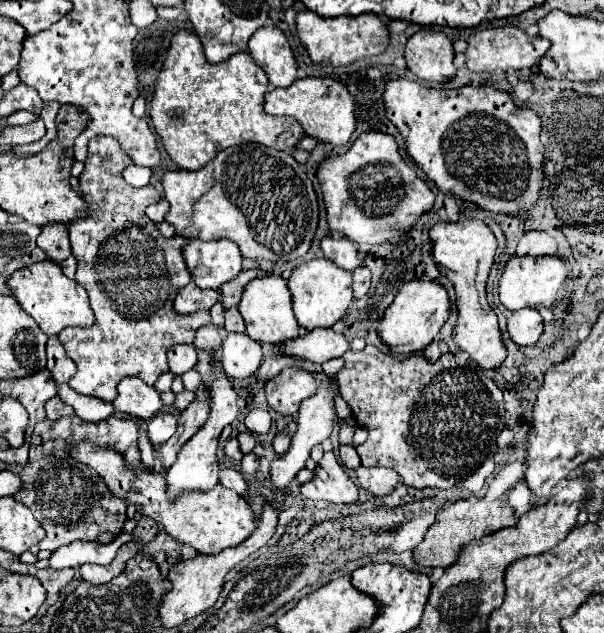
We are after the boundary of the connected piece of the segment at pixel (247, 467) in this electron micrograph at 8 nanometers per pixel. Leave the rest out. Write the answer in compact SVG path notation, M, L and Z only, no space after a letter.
M249 452L243 456L243 462L241 462L241 470L247 472L247 474L255 474L259 468L259 456L255 452Z

